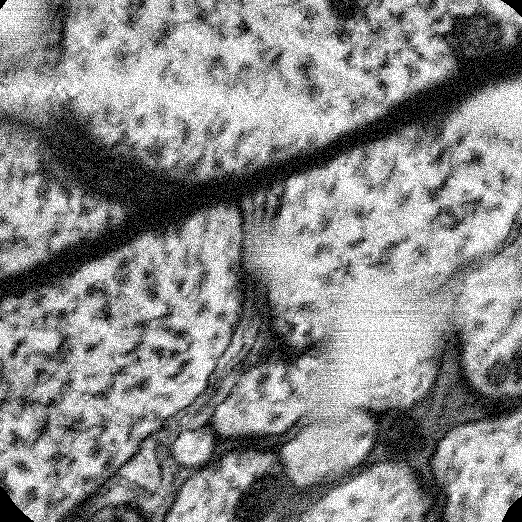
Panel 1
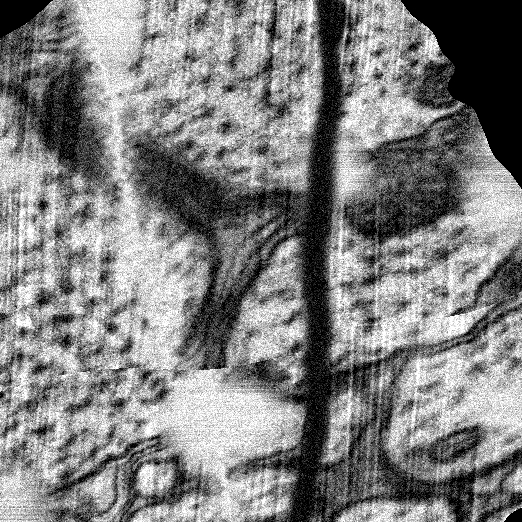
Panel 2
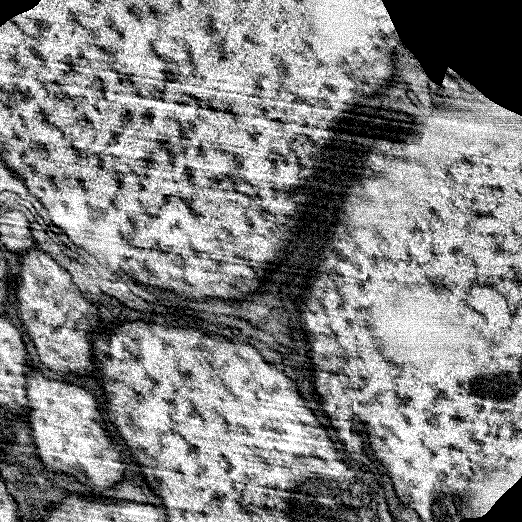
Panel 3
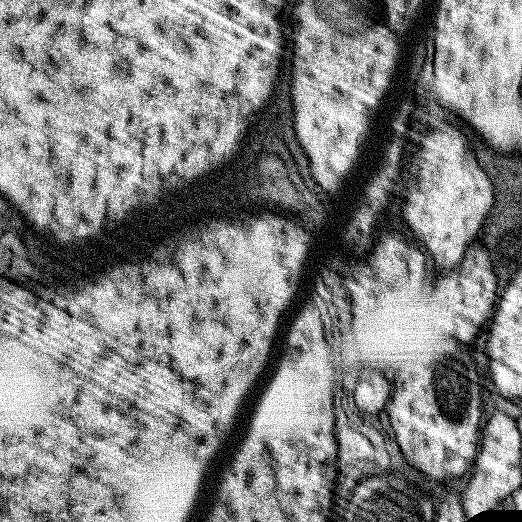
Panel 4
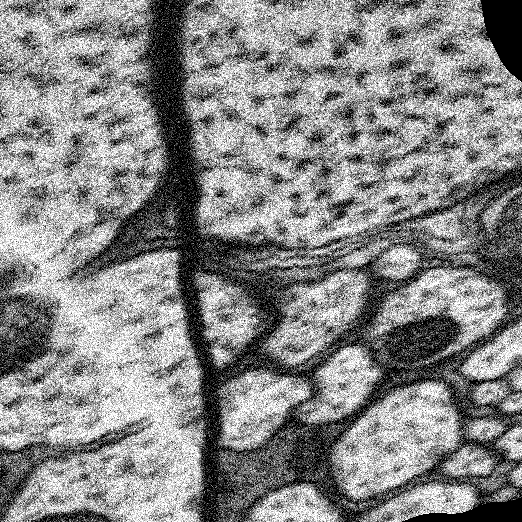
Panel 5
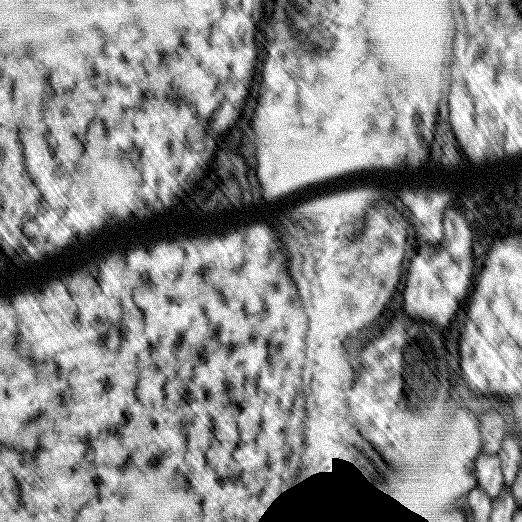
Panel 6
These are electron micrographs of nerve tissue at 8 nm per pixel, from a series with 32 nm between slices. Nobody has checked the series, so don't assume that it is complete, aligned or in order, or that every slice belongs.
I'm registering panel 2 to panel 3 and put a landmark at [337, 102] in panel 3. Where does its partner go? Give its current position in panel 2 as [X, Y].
[34, 144]

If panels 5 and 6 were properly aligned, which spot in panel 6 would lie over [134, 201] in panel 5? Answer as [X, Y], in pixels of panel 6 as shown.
[203, 156]

